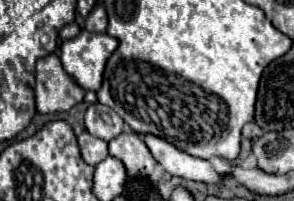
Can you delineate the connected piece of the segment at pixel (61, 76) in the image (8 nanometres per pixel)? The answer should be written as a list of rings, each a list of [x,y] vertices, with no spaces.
[[[57,54],[39,58],[35,68],[35,102],[41,114],[69,110],[83,100],[85,90],[73,80],[73,76],[63,70]]]

